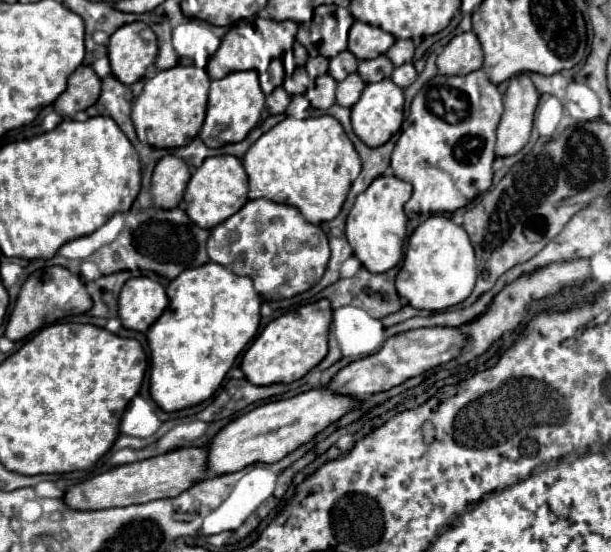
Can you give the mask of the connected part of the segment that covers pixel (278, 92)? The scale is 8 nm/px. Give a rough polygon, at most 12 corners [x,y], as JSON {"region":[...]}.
{"region":[[277,87],[267,95],[267,109],[279,115],[287,109],[291,97]]}

